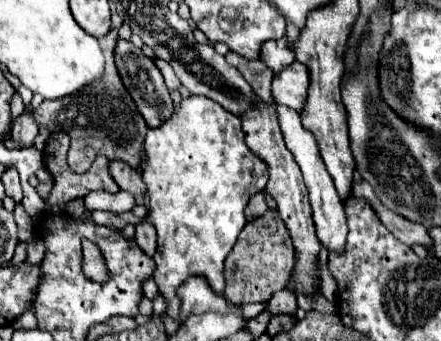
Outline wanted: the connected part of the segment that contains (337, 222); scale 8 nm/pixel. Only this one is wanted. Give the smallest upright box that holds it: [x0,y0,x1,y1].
[276,106,348,254]

